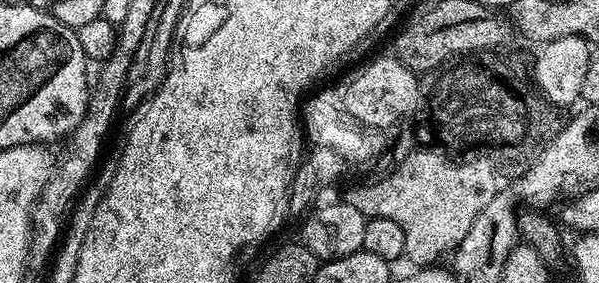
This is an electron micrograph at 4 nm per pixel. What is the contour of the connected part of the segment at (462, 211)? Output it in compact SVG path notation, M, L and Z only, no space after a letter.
M418 149L402 161L395 173L374 181L371 185L362 185L348 194L348 200L356 211L369 219L392 219L400 223L406 243L405 256L410 257L411 266L430 267L442 256L453 254L454 250L484 211L488 203L500 192L500 175L490 173L489 165L450 165L442 161L445 152L438 149Z

